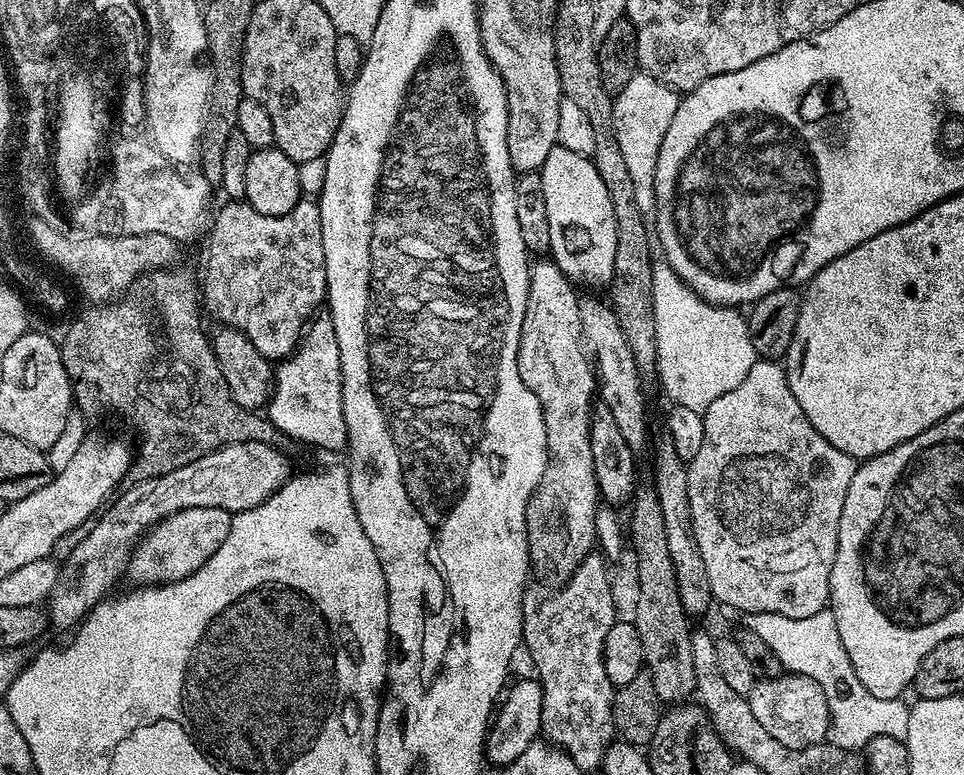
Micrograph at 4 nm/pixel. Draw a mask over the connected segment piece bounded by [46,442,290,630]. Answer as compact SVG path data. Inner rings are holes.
M238 442L234 446L222 446L186 466L178 466L178 470L170 470L170 474L129 483L93 521L86 537L78 542L63 561L58 582L46 601L49 623L60 630L70 630L79 625L92 608L111 593L110 588L118 578L125 575L132 549L136 547L140 537L170 514L181 512L184 508L225 508L227 512L235 514L250 510L273 496L290 479L288 460L278 449L276 444Z

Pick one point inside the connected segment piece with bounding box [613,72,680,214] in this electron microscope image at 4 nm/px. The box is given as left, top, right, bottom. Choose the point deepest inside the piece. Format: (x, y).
(645, 107)

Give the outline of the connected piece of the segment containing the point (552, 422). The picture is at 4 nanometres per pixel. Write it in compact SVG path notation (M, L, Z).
M540 258L531 265L528 274L526 314L518 342L518 374L538 398L546 426L548 461L542 482L534 490L526 506L526 534L528 535L528 562L544 576L553 576L556 582L568 580L574 570L588 557L596 544L596 509L602 499L594 478L594 453L590 450L590 418L598 392L598 381L593 361L586 351L586 341L580 317L581 297L566 274L551 258Z

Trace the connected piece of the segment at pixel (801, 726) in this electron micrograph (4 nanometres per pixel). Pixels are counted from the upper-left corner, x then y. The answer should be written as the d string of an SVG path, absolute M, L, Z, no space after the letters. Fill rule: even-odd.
M788 672L769 680L757 679L747 698L750 710L754 710L754 718L758 718L758 723L769 732L770 738L778 738L782 746L805 748L827 741L828 730L832 727L832 715L826 694L822 686L814 682L814 678Z

